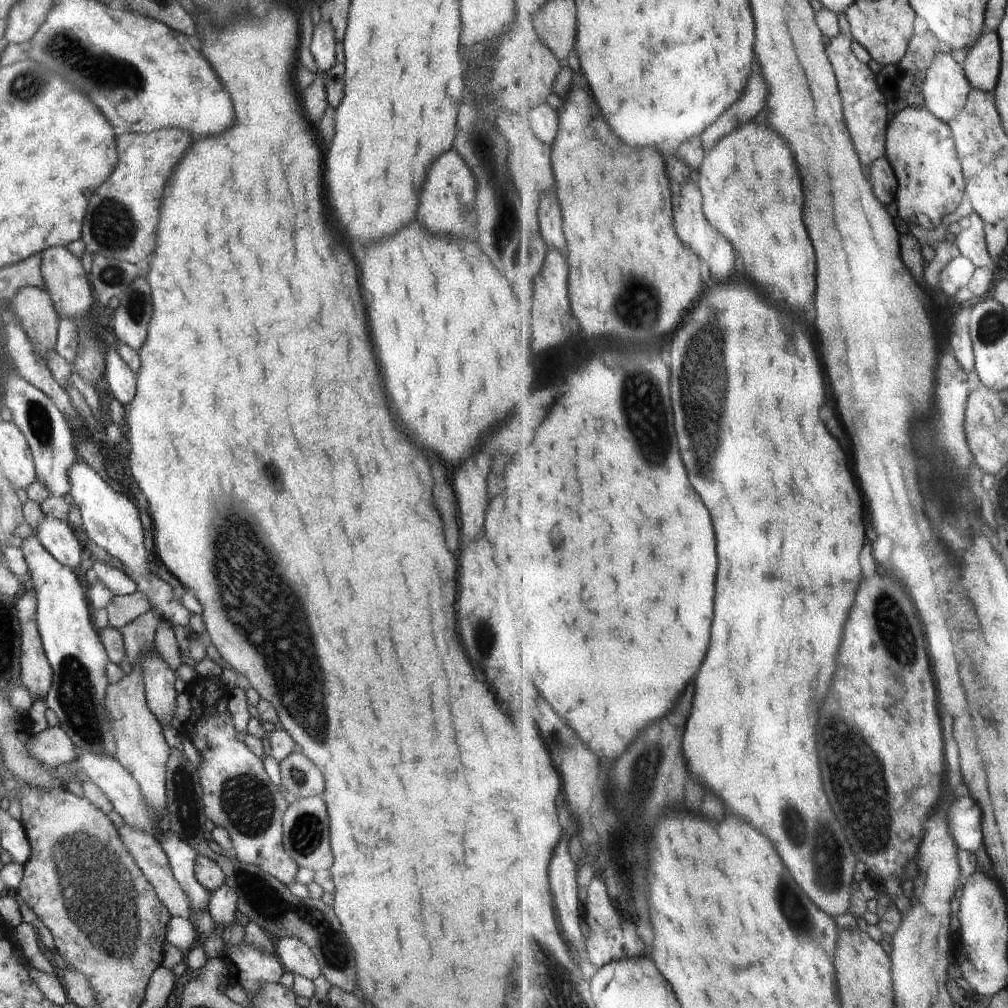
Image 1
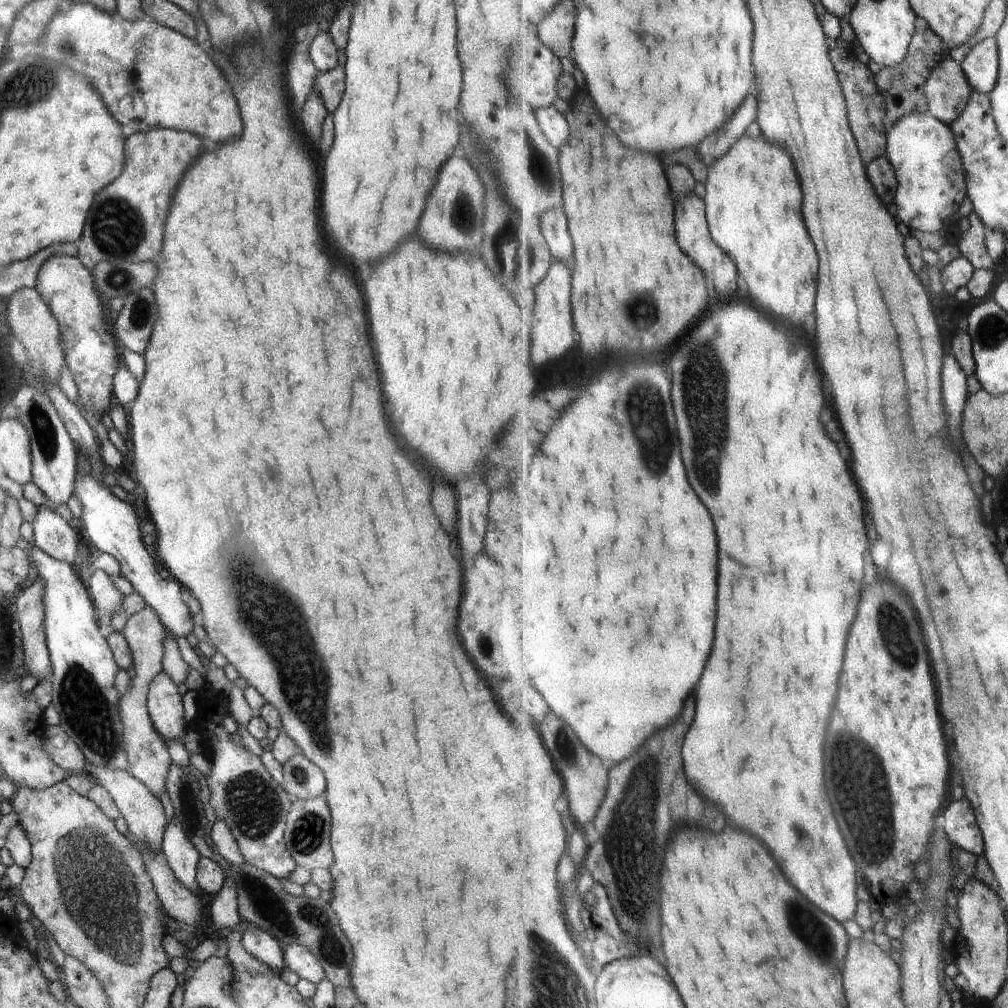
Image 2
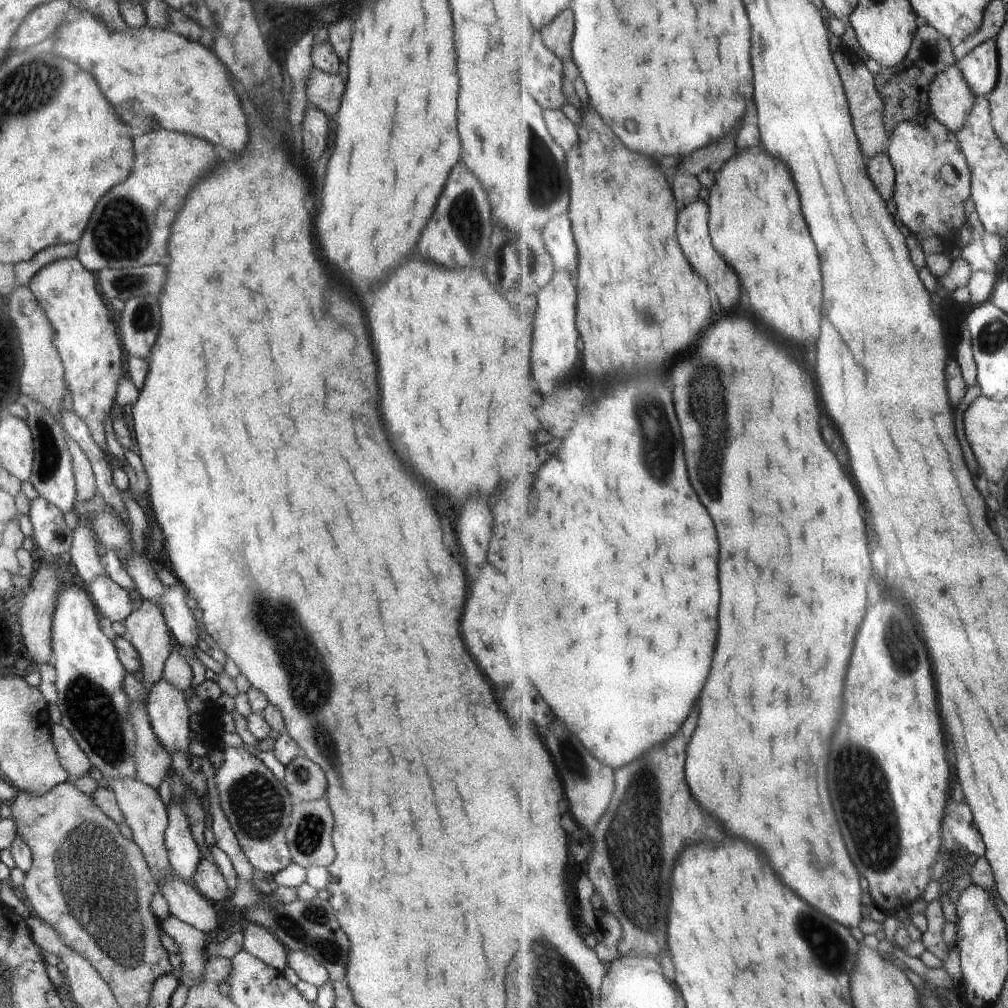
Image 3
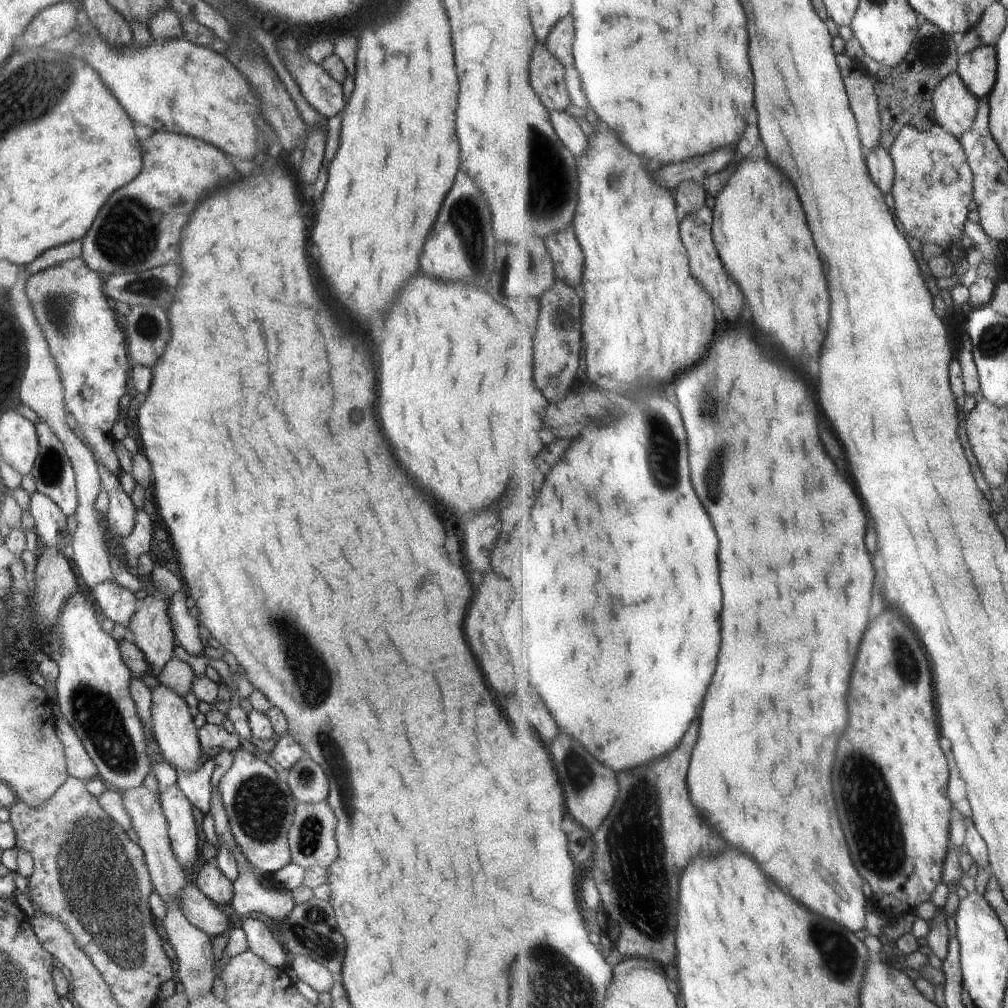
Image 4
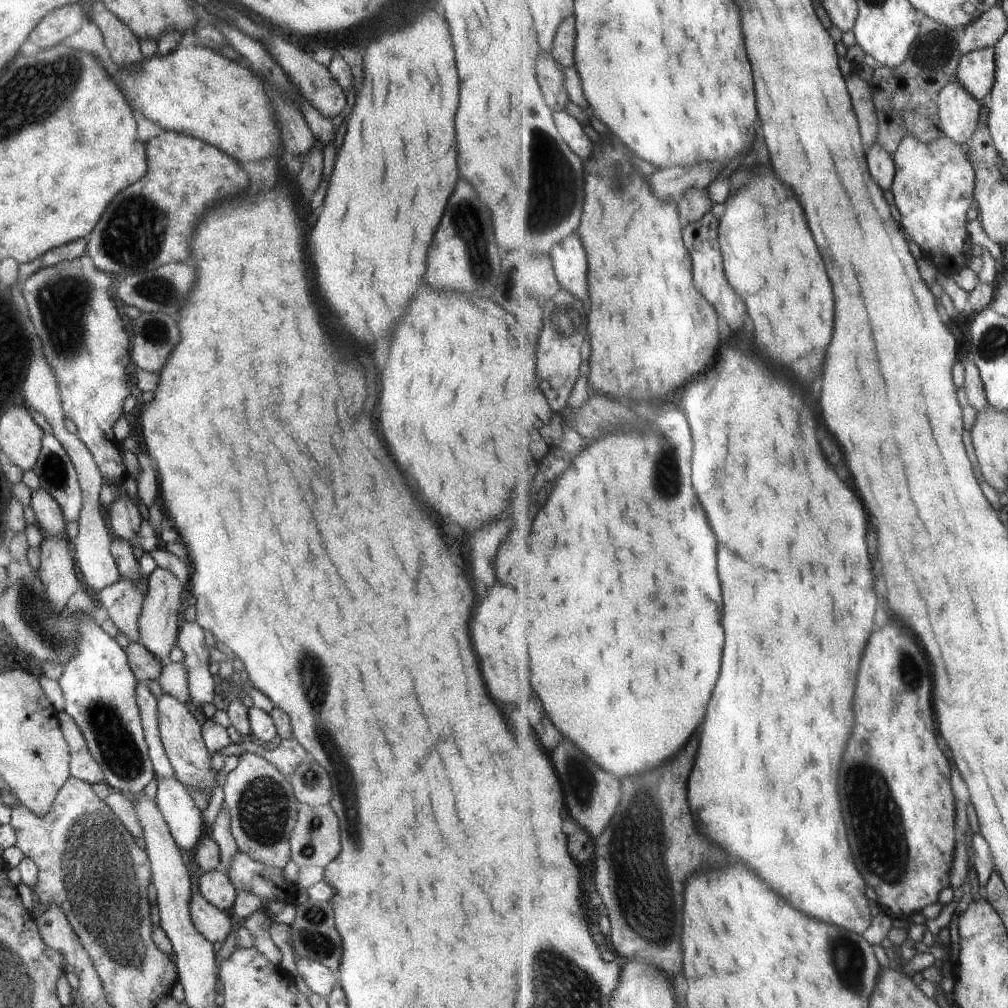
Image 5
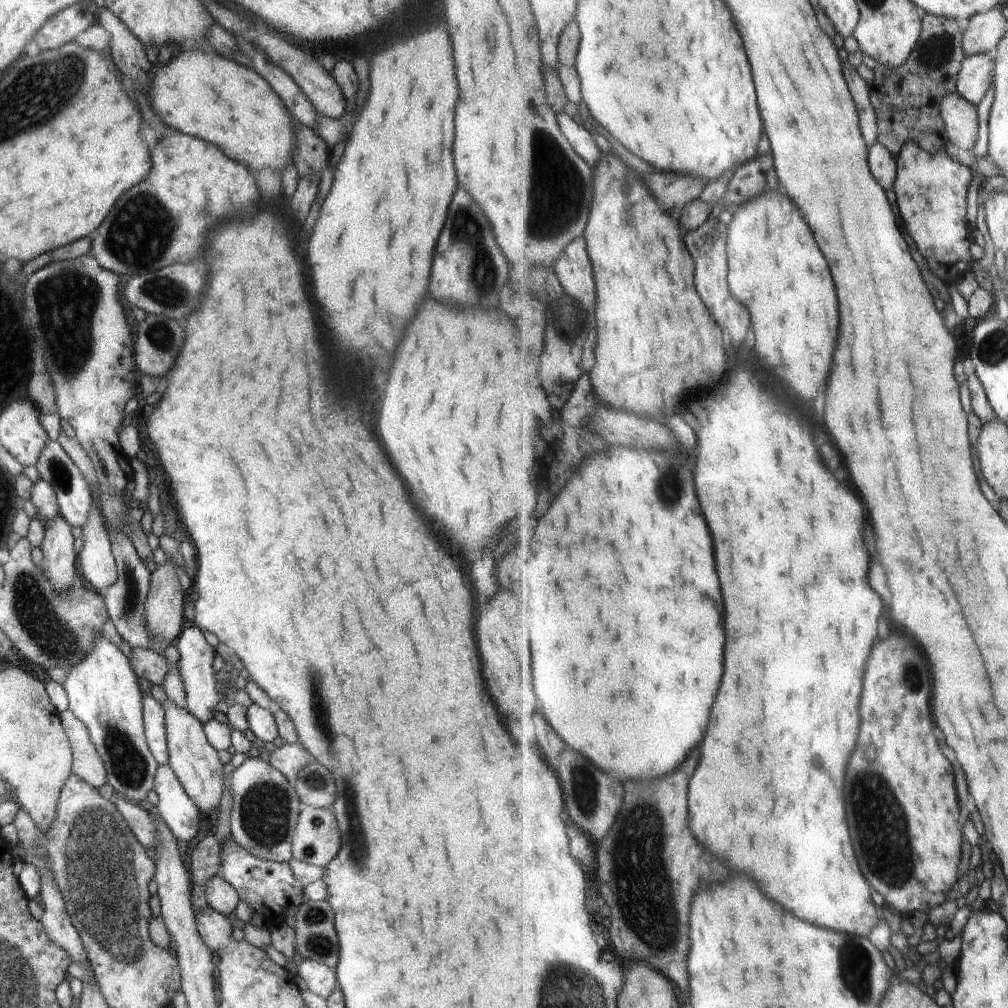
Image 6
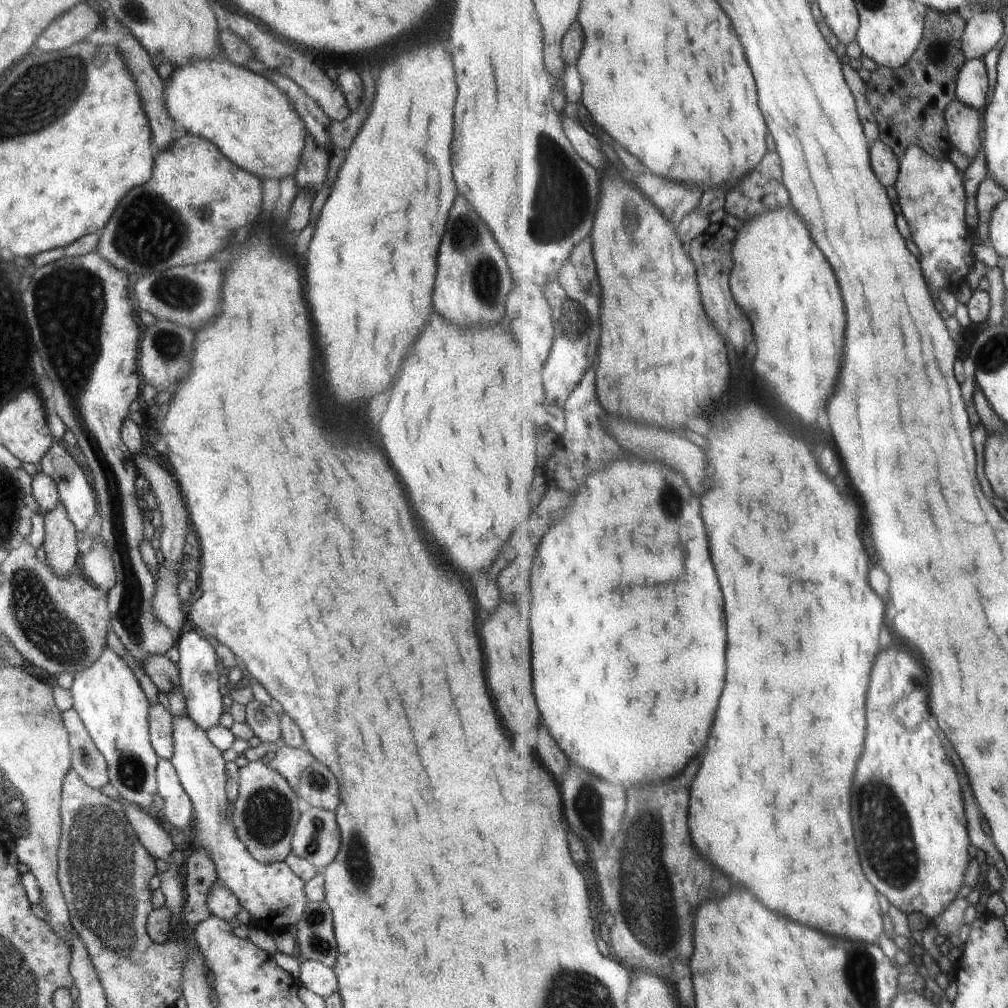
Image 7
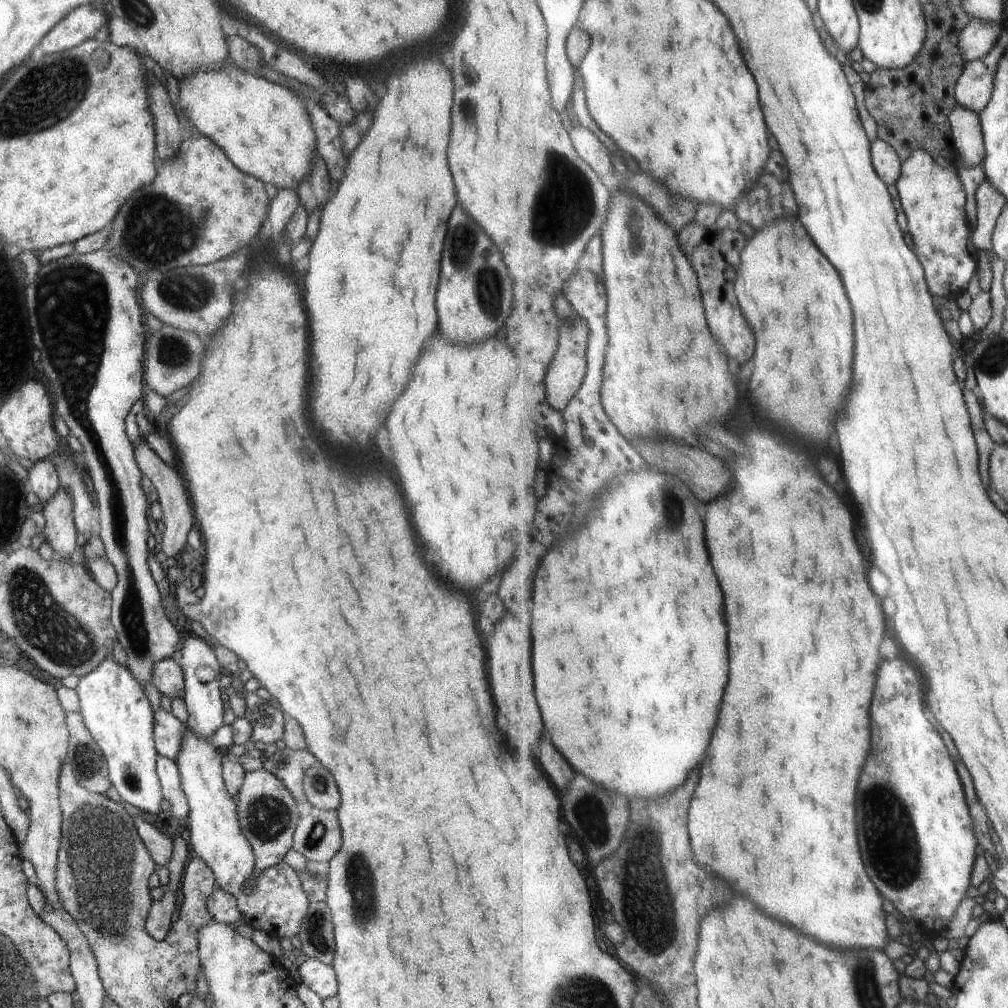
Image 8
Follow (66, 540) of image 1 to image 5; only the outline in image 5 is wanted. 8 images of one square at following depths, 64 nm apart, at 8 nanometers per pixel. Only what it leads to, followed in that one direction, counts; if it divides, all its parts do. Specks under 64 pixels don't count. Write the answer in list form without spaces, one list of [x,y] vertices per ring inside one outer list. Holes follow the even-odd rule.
[[[39,487],[31,494],[31,506],[36,515],[36,520],[41,532],[44,535],[55,537],[60,533],[66,535],[66,522],[61,513],[60,506],[54,497],[42,487]]]

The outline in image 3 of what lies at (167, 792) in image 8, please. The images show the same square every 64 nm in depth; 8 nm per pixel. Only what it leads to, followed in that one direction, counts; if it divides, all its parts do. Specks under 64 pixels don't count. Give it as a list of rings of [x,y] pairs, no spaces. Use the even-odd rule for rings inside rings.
[[[172,797],[168,804],[167,816],[164,848],[168,852],[168,862],[174,870],[174,875],[182,880],[192,879],[200,865],[201,854],[190,834],[188,816],[184,814],[182,806],[178,806]]]

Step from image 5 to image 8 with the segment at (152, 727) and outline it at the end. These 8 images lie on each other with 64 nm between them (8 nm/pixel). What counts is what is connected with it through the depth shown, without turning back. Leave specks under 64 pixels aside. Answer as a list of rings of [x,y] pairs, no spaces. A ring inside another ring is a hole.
[[[162,707],[153,710],[153,740],[157,755],[176,760],[184,738],[184,723]]]

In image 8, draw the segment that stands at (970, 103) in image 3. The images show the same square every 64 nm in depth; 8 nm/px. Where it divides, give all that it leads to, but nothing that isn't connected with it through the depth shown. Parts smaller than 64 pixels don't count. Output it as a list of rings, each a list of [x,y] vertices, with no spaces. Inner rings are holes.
[[[958,104],[951,114],[955,144],[969,168],[980,166],[987,158],[987,144],[981,114]]]

